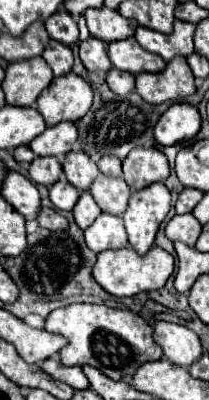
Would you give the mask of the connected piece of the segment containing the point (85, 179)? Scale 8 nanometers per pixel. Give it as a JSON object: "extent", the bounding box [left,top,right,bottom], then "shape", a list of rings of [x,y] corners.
{"extent":[62,152,100,190],"shape":[[[68,152],[62,166],[68,182],[78,190],[88,190],[100,174],[98,166],[84,152]]]}

